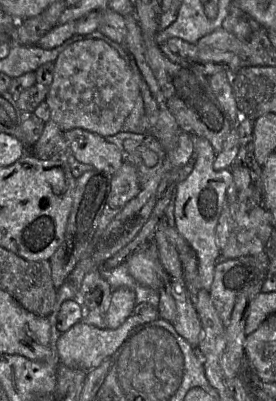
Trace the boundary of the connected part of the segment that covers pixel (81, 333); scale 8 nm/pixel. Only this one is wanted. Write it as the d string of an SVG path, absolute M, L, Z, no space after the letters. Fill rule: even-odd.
M131 314L116 329L100 329L78 322L61 334L57 346L60 362L70 368L89 372L97 368L125 342L130 333L143 324L138 314Z

